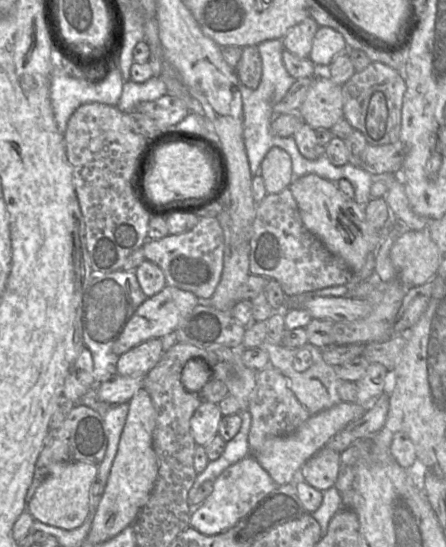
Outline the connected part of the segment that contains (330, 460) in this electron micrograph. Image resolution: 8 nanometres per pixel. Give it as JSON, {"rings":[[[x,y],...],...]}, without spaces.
{"rings":[[[323,447],[303,464],[299,477],[323,492],[334,486],[339,474],[340,462],[338,451]]]}

